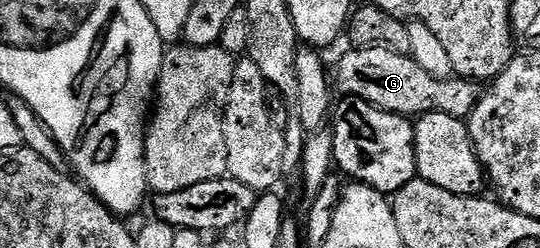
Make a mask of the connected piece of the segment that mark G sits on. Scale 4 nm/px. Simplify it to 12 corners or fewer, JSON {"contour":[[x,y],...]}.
{"contour":[[347,48],[342,95],[417,119],[469,118],[480,89],[405,53]]}

